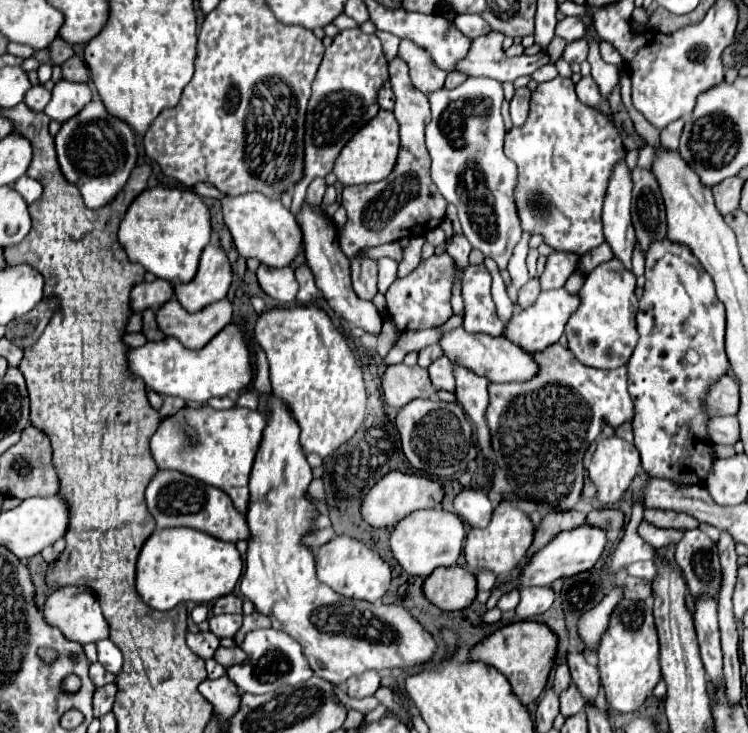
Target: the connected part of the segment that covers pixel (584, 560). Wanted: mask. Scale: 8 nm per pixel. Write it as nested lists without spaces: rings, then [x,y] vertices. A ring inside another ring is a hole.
[[[585,524],[579,528],[573,528],[573,530],[561,532],[561,534],[557,534],[557,538],[553,538],[543,550],[539,550],[531,558],[531,562],[521,572],[517,586],[551,586],[551,582],[555,582],[557,578],[565,578],[565,576],[573,576],[573,574],[579,574],[583,570],[589,570],[603,556],[607,542],[609,540],[607,540],[605,530],[585,526]]]

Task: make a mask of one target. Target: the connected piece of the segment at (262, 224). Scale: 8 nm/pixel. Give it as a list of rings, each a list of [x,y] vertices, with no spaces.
[[[249,192],[239,196],[223,196],[221,206],[223,220],[233,236],[237,252],[243,258],[257,258],[261,264],[281,268],[289,266],[289,262],[299,254],[301,230],[279,198],[271,200],[259,192]]]

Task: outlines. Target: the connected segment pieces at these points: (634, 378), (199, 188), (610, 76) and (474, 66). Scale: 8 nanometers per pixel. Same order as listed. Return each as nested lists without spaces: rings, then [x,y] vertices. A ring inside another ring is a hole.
[[[669,240],[653,242],[645,254],[645,288],[639,300],[637,312],[639,344],[627,362],[629,370],[629,394],[635,404],[633,434],[635,448],[641,454],[641,466],[655,478],[667,478],[677,484],[703,484],[713,462],[711,440],[707,438],[705,422],[707,414],[703,410],[703,398],[709,384],[723,376],[729,368],[723,340],[725,340],[725,308],[715,296],[713,282],[705,268],[693,258],[689,248],[673,244]],[[693,348],[699,354],[695,364],[685,362],[685,352]]]
[[[199,182],[199,184],[193,186],[191,190],[193,190],[195,194],[199,194],[199,196],[203,196],[203,198],[221,198],[221,196],[223,196],[215,186],[209,186],[209,184],[205,184],[205,182]]]
[[[579,16],[583,22],[585,22],[585,28],[587,28],[587,34],[585,34],[585,40],[589,42],[589,64],[593,68],[593,78],[597,80],[599,84],[599,90],[603,96],[609,96],[609,92],[613,90],[613,86],[617,84],[619,80],[619,72],[617,72],[617,66],[613,64],[607,64],[601,54],[599,54],[599,44],[595,42],[595,36],[591,34],[591,20],[589,16]]]
[[[497,31],[475,38],[471,42],[467,58],[457,64],[457,70],[469,76],[487,76],[499,82],[513,82],[515,78],[529,76],[539,66],[549,63],[547,52],[539,52],[535,56],[521,54],[517,58],[507,58],[502,48],[504,39],[505,35]]]

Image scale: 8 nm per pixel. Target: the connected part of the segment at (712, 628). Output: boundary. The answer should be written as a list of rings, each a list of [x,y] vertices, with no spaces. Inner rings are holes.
[[[701,598],[695,602],[695,632],[701,648],[701,660],[709,680],[715,686],[723,682],[721,670],[721,638],[719,638],[719,624],[717,624],[717,602],[711,598]]]

